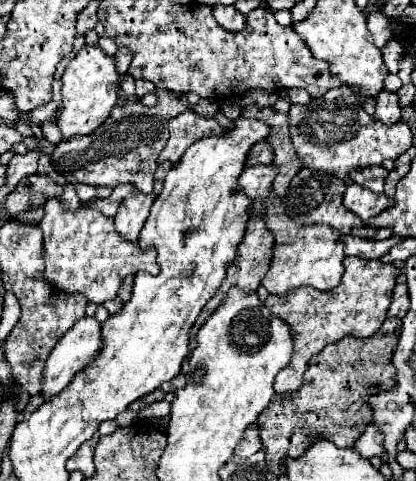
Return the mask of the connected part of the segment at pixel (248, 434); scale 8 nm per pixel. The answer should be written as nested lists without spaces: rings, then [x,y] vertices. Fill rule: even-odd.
[[[255,425],[245,429],[243,439],[239,441],[239,445],[235,447],[235,455],[239,457],[249,457],[253,453],[257,453],[261,449],[261,441],[259,441],[259,431],[255,429]]]

